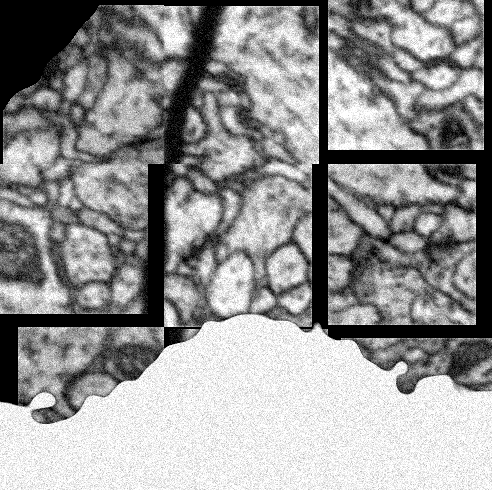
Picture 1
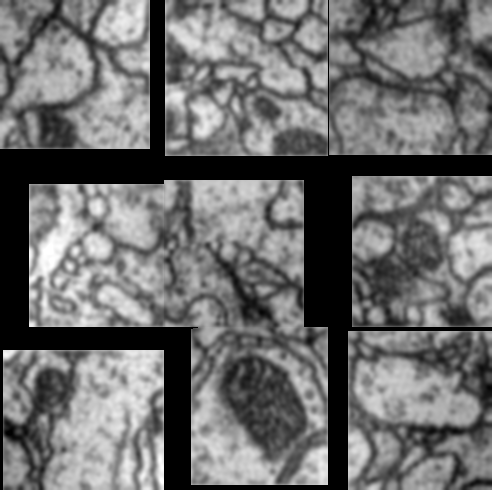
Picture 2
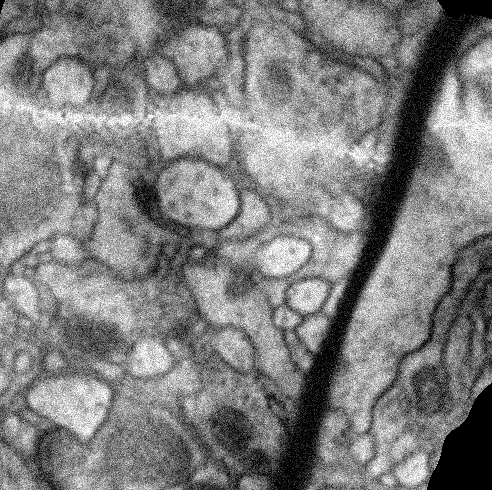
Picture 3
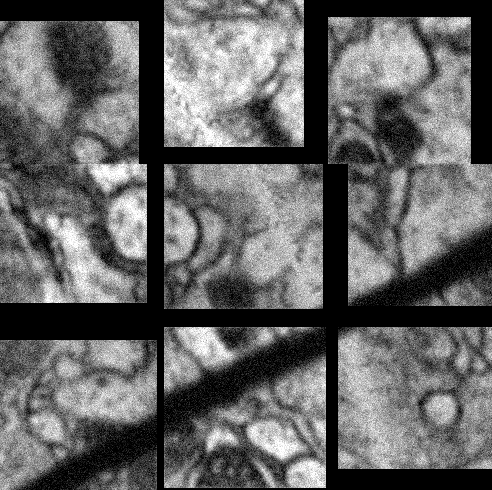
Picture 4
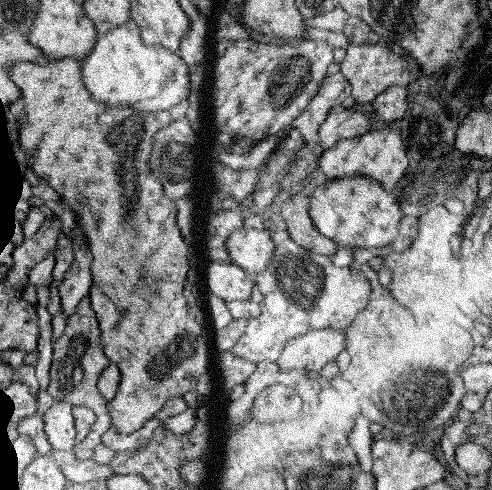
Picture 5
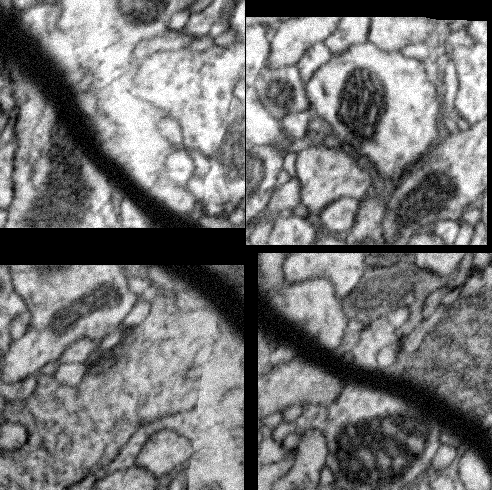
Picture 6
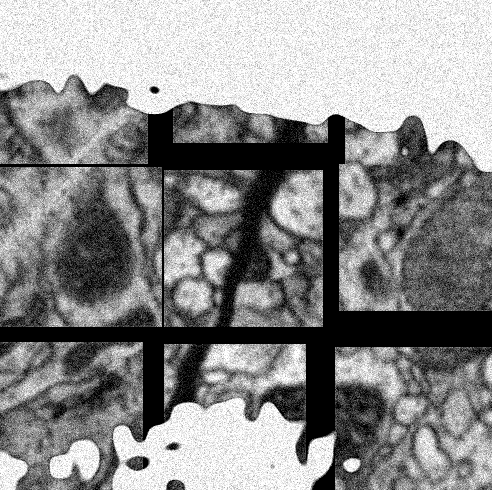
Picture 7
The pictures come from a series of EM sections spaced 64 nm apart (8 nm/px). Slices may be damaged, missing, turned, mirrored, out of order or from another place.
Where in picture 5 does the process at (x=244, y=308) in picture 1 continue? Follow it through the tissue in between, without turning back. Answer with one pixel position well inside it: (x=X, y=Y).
(x=248, y=250)

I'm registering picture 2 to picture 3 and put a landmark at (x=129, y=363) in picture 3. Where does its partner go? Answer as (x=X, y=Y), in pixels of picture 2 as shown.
(x=196, y=132)

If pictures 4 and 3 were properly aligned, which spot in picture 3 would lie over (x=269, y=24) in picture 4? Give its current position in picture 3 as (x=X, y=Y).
(x=386, y=83)

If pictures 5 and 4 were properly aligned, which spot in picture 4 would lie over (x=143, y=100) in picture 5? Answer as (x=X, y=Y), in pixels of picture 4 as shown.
(x=376, y=96)

